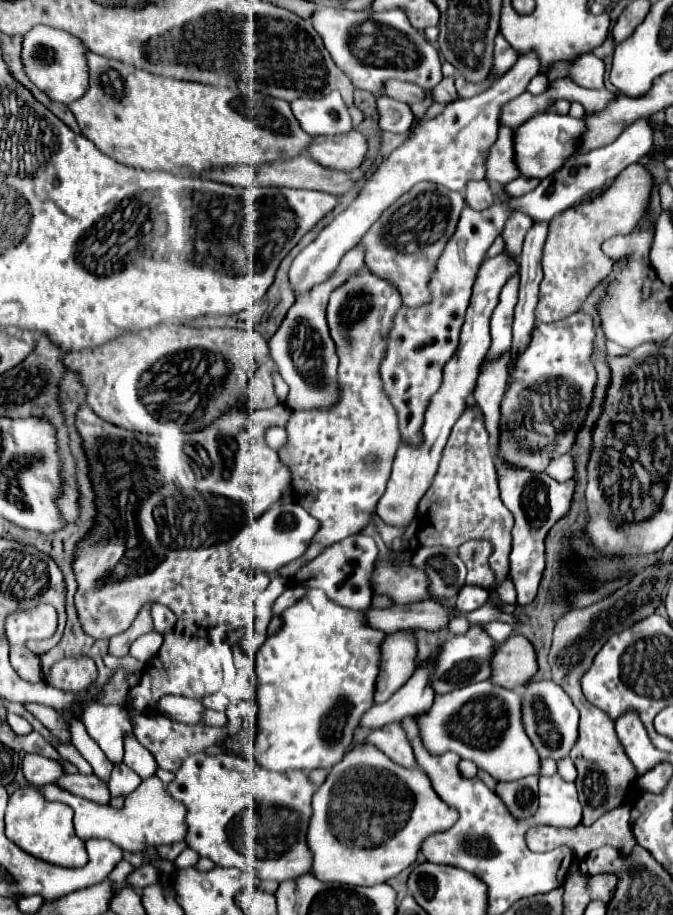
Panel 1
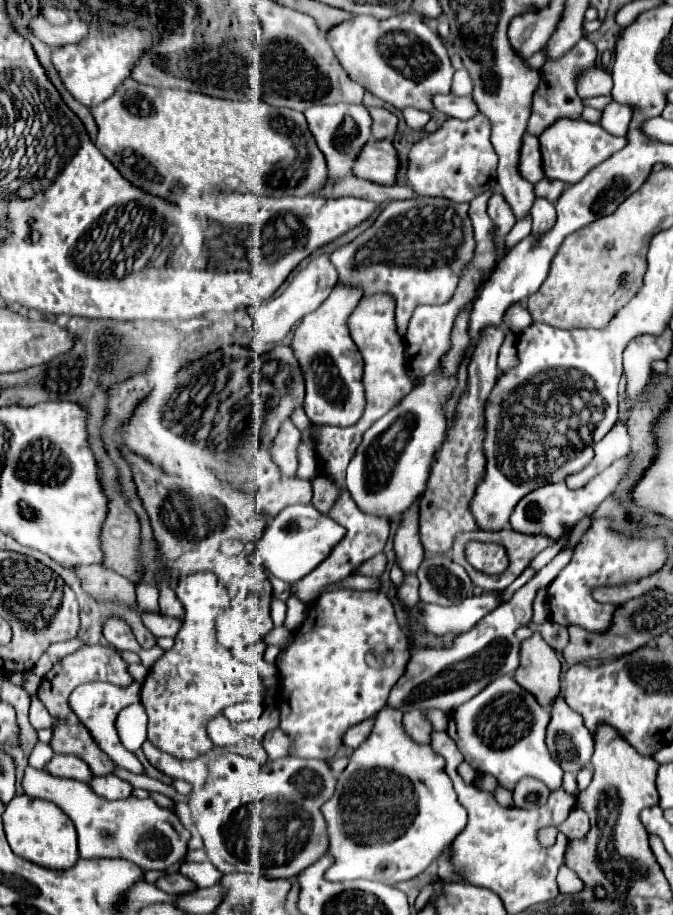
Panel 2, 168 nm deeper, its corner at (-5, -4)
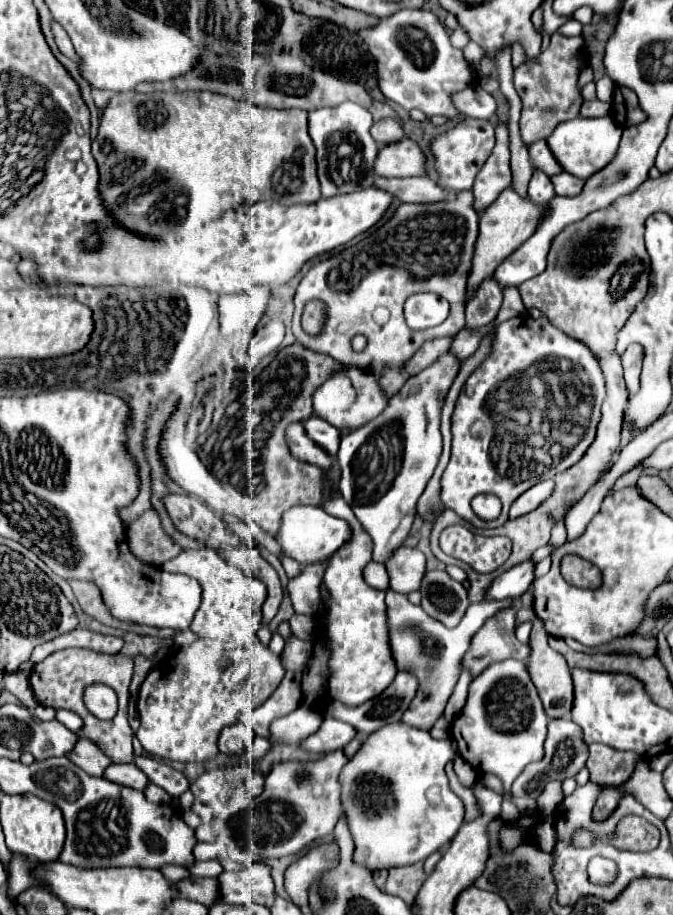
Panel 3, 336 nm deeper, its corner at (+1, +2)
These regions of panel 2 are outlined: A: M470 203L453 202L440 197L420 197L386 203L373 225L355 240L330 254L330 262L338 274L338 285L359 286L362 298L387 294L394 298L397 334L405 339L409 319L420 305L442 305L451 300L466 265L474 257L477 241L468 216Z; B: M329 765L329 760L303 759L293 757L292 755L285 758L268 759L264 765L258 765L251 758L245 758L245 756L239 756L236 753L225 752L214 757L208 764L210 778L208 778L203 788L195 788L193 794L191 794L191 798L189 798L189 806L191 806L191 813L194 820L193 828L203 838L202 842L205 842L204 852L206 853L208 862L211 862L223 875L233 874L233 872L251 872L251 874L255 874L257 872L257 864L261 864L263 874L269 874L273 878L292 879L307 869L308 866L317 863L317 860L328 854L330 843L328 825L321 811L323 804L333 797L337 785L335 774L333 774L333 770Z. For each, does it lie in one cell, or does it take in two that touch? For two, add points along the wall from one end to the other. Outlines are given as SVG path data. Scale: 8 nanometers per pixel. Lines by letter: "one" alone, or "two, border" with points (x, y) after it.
A: one
B: one

